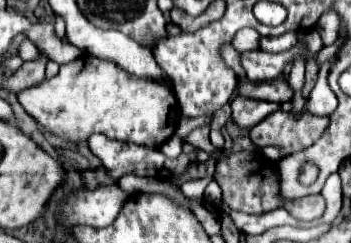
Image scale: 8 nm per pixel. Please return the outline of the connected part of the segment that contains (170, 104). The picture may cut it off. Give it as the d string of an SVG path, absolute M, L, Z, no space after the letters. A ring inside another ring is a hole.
M83 55L69 65L61 65L59 73L51 79L41 81L17 95L21 107L41 125L51 129L53 133L65 137L67 141L85 141L93 133L103 133L109 139L131 141L143 147L159 147L165 139L169 139L179 123L179 105L171 87L165 83L155 83L149 79L139 79L129 75L121 67L111 61L101 61L97 57Z

